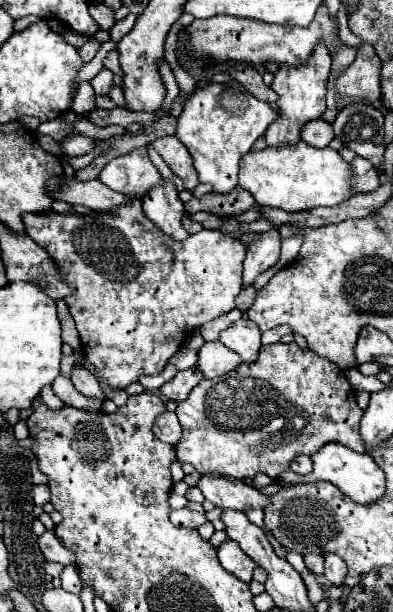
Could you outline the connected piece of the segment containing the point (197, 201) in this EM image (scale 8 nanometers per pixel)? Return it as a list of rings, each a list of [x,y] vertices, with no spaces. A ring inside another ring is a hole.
[[[236,186],[230,194],[204,194],[202,198],[192,198],[190,202],[184,204],[186,212],[188,214],[194,214],[194,212],[210,212],[210,214],[216,214],[216,216],[236,216],[236,214],[242,214],[250,208],[256,206],[256,200],[252,198],[250,192],[242,190],[240,186]]]

